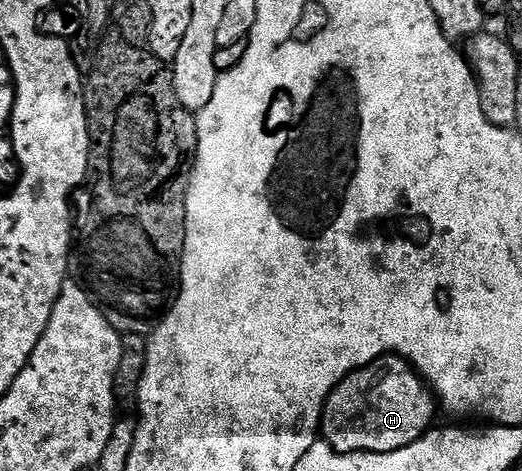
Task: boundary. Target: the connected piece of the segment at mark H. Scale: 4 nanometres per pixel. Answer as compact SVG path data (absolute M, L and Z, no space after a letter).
M382 355L377 361L346 375L331 390L327 404L323 406L321 439L337 453L393 453L413 445L432 426L437 400L428 384L423 382L418 371L399 355Z

